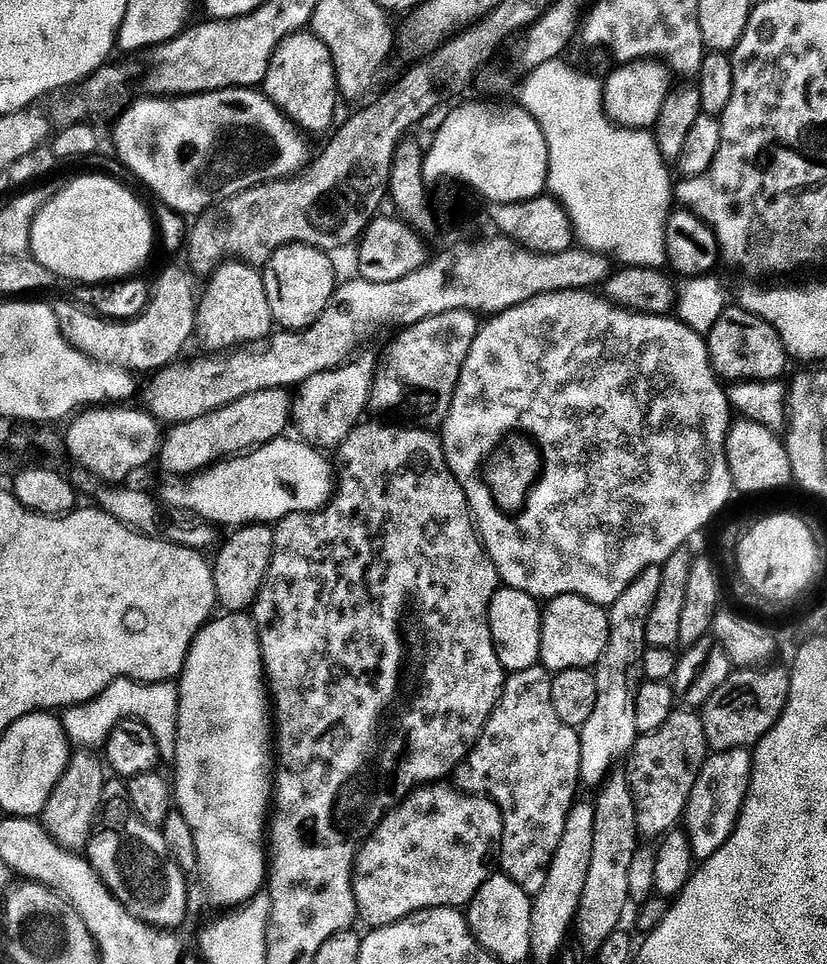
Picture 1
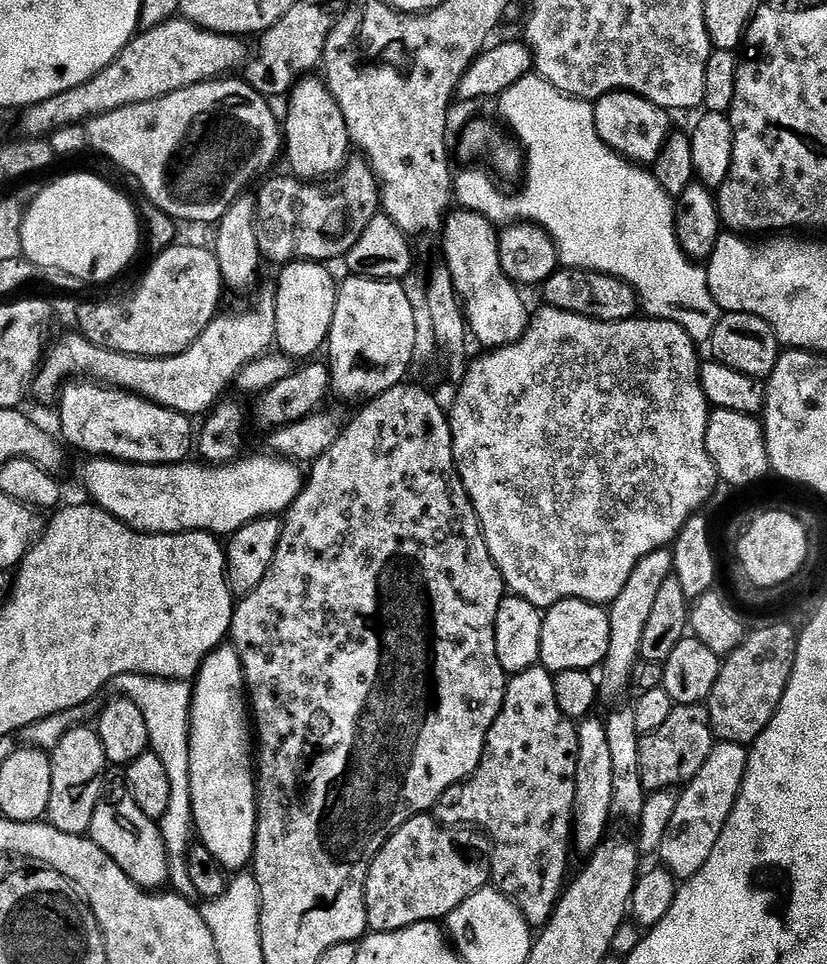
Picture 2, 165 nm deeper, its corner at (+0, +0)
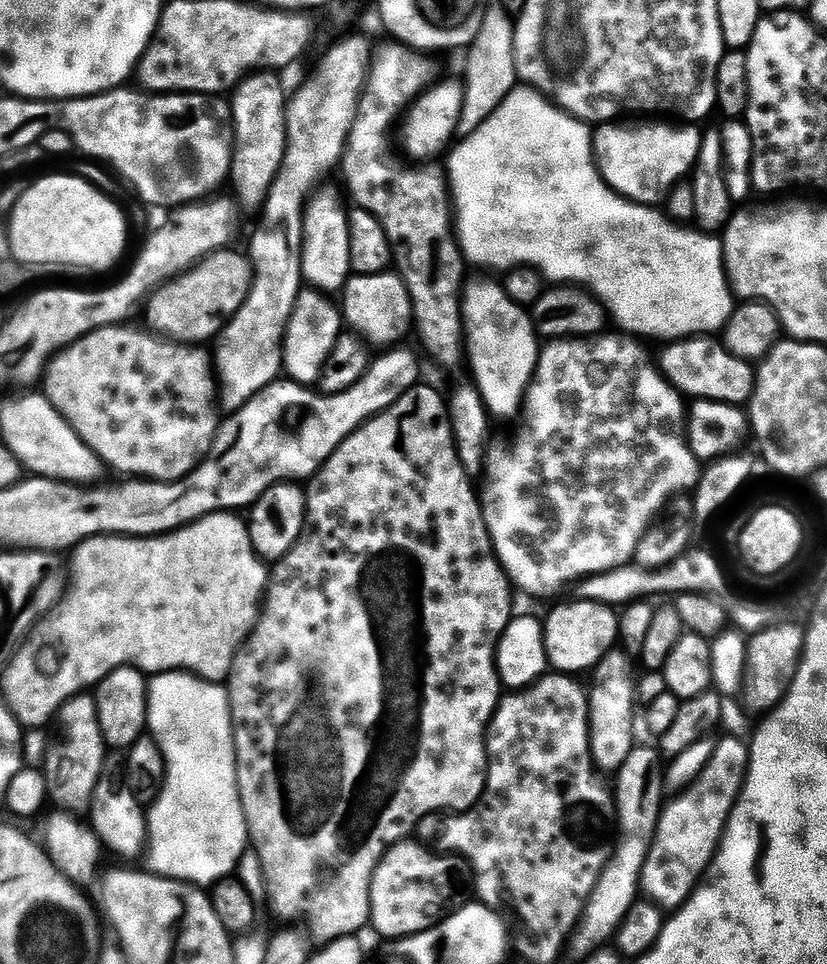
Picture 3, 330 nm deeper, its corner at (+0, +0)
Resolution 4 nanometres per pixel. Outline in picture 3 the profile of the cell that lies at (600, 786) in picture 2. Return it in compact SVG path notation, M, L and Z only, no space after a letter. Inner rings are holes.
M613 650L596 663L592 676L592 688L588 694L588 729L590 730L590 750L592 763L601 773L615 774L630 758L637 743L632 731L638 728L638 701L636 683L632 676L632 660L624 651ZM637 708L637 712L636 712ZM636 740L636 741L635 741Z

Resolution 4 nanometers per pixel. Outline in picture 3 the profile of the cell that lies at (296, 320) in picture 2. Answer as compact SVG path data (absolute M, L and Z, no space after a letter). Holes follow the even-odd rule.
M315 290L301 291L296 299L294 310L290 314L288 333L284 336L283 371L297 384L312 386L319 381L324 363L330 358L330 350L334 350L336 340L342 335L342 312L331 304L325 293Z

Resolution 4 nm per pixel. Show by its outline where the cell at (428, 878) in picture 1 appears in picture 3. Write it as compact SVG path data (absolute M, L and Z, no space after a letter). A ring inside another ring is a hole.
M409 838L389 848L374 870L370 886L371 931L385 936L389 942L430 930L444 919L449 910L461 903L460 896L470 892L470 865L467 860L455 854L431 852L414 841Z

